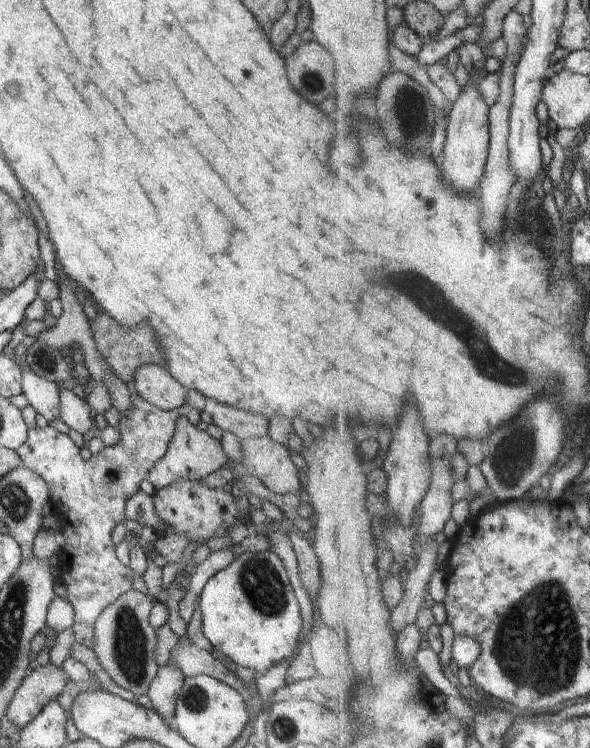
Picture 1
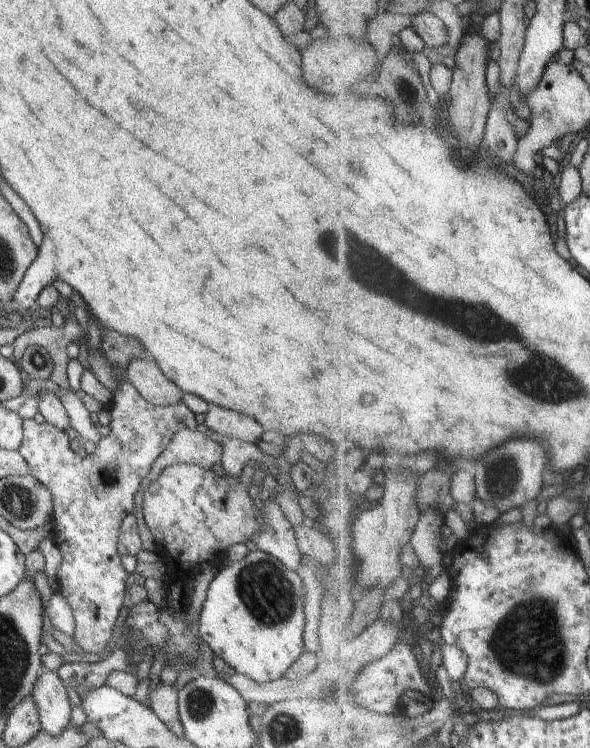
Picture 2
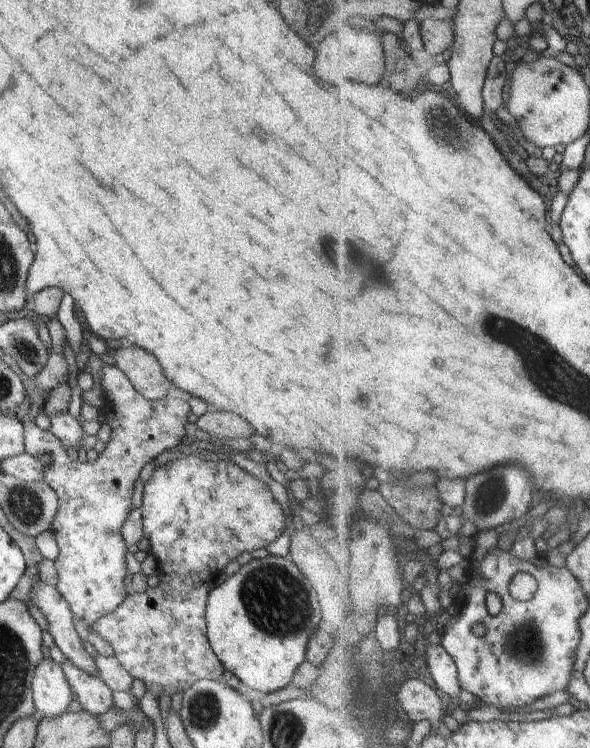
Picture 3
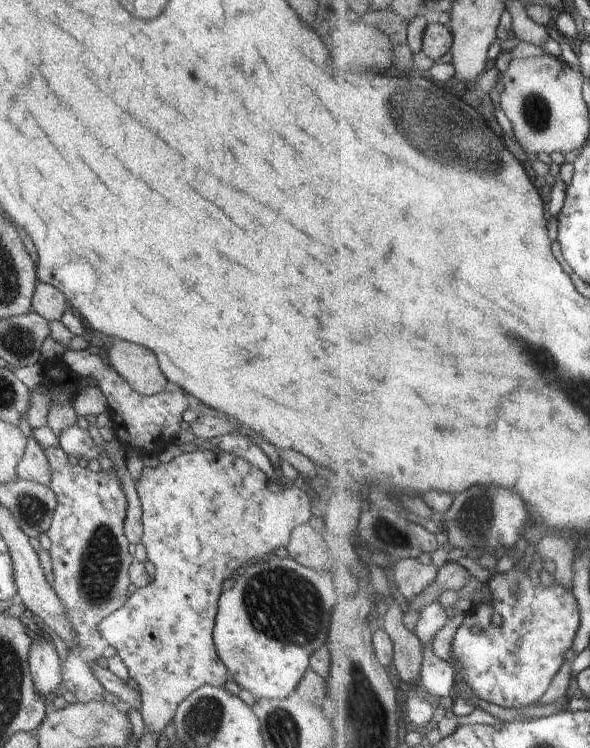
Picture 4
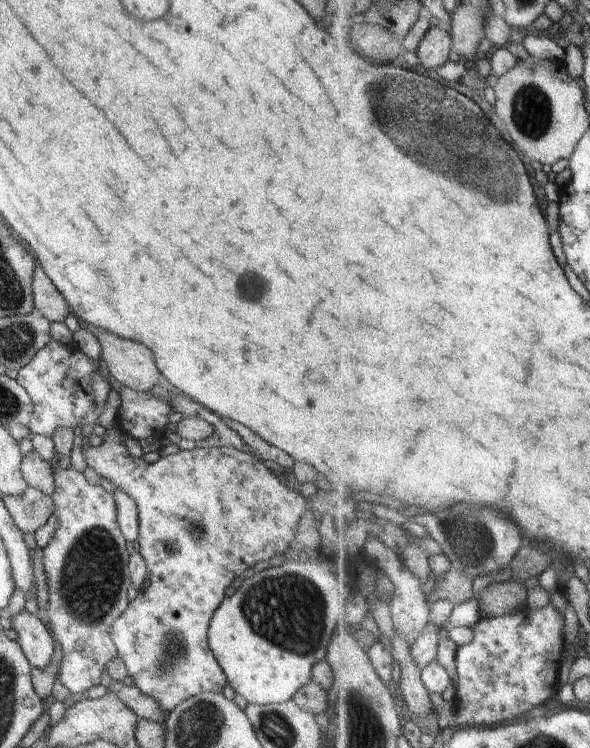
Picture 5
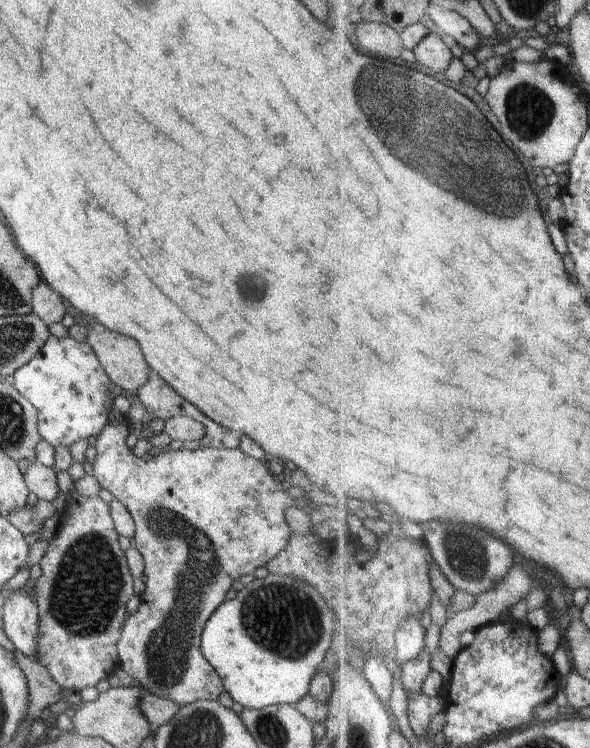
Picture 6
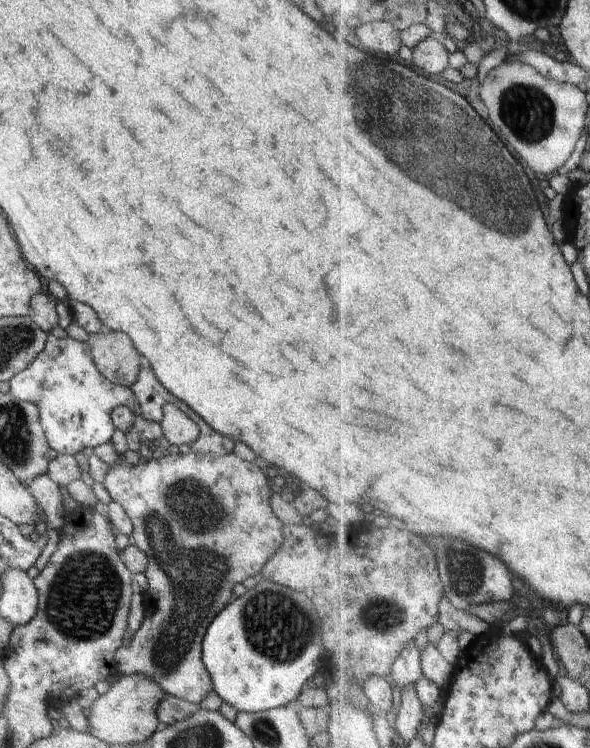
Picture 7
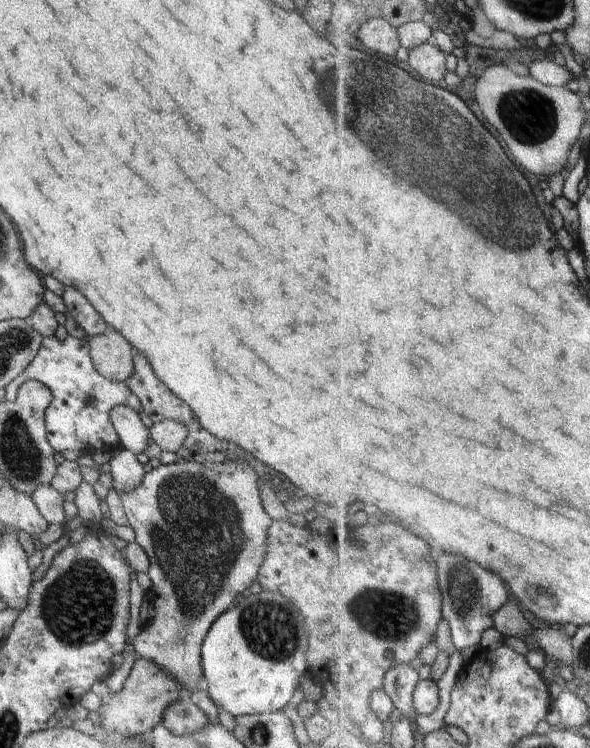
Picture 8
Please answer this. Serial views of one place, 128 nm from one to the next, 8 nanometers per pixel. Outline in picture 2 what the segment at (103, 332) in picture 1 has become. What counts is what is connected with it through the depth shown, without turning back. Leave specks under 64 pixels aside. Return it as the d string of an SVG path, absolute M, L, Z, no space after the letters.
M105 329L102 334L100 348L102 347L104 356L112 362L112 365L126 366L128 361L133 358L153 360L153 356L144 347L141 347L135 338L118 334L110 329Z

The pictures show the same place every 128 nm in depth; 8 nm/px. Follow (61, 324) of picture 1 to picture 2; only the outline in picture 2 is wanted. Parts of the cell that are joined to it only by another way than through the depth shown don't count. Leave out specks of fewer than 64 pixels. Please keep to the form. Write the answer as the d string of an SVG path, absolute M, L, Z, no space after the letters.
M71 314L66 317L65 324L61 328L57 328L54 326L47 326L44 324L38 329L32 329L30 331L24 331L12 344L12 348L14 348L14 352L12 356L10 356L10 360L17 364L17 362L21 362L24 351L30 346L30 345L38 345L41 347L44 347L51 356L52 362L53 362L53 369L51 372L50 380L54 381L57 384L57 387L62 390L70 389L70 385L68 385L68 378L66 377L66 367L68 362L70 362L70 359L68 358L68 355L66 354L66 347L71 342L79 342L79 344L83 347L83 359L85 364L88 368L95 374L96 378L100 380L108 390L110 390L113 394L113 390L115 389L115 386L118 384L118 381L115 379L114 376L114 370L113 365L110 365L106 362L104 355L100 354L98 351L95 355L90 355L91 350L87 346L88 342L88 335L86 335L82 327L77 323L76 319L74 318L74 315Z

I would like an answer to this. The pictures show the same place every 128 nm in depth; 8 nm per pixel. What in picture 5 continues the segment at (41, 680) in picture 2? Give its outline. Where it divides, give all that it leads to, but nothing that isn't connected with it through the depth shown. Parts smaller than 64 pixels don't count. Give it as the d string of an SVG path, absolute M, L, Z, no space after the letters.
M26 609L9 615L11 628L18 633L16 640L32 667L45 669L53 655L53 636L44 623Z

